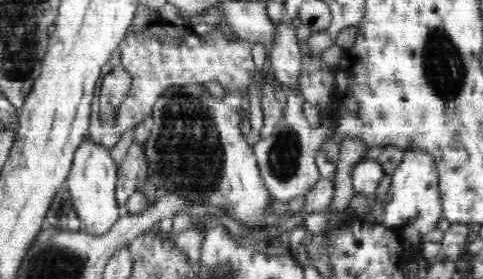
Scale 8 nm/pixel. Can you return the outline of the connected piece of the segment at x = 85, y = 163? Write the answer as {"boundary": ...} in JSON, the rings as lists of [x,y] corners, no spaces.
{"boundary":[[[84,139],[74,154],[73,165],[66,178],[67,191],[73,208],[82,222],[82,229],[88,234],[105,234],[121,218],[121,205],[116,196],[118,167],[108,148]]]}

